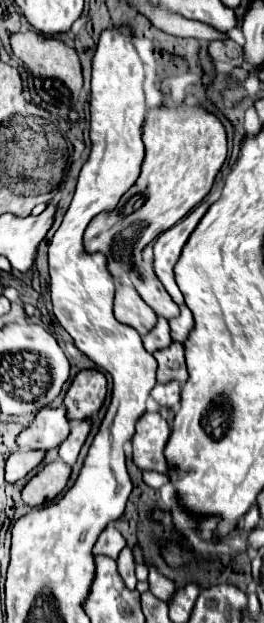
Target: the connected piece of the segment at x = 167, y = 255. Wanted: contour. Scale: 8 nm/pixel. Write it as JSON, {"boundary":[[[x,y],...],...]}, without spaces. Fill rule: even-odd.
{"boundary":[[[203,200],[197,208],[191,210],[189,216],[185,216],[181,222],[177,222],[173,228],[163,232],[155,242],[155,274],[163,282],[163,286],[169,290],[173,300],[181,306],[183,294],[173,278],[173,266],[181,256],[181,250],[185,246],[185,240],[189,240],[189,234],[197,228],[197,222],[205,216],[205,210],[211,206],[211,202]]]}

